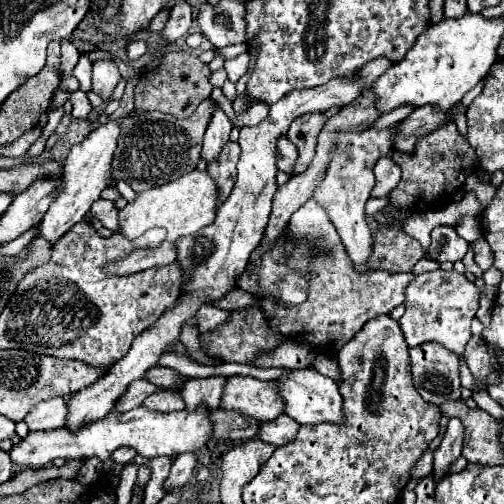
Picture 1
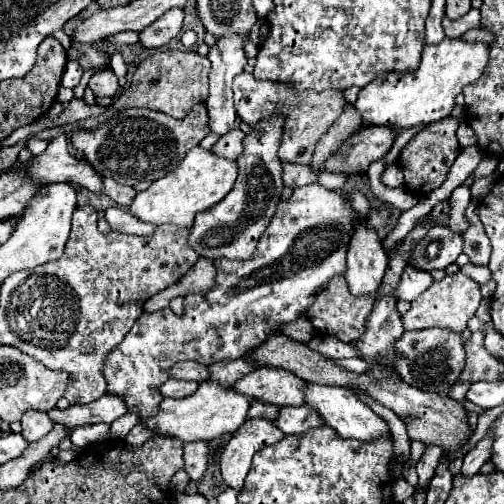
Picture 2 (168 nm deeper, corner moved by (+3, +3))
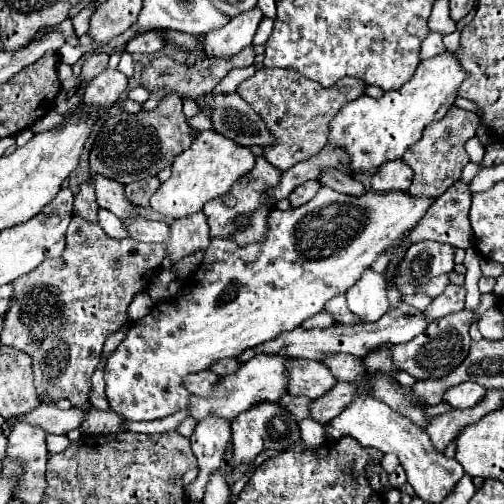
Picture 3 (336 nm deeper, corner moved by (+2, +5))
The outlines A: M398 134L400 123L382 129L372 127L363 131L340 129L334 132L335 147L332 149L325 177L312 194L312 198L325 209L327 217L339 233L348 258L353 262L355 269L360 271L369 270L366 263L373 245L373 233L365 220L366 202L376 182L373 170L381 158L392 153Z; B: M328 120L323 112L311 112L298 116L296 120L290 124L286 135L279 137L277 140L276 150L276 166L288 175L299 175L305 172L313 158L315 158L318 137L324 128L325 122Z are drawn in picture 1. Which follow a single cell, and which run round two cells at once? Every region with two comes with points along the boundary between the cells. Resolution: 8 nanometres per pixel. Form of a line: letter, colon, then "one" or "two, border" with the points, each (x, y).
A: one
B: two, border (286, 135), (297, 150), (292, 174)

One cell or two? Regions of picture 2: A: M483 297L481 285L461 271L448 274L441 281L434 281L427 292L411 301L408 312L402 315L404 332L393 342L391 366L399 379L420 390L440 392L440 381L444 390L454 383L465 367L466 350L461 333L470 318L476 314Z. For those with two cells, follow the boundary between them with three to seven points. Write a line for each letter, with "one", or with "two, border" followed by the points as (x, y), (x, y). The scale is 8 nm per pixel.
A: two, border (405, 330), (439, 326), (448, 327), (460, 333)

